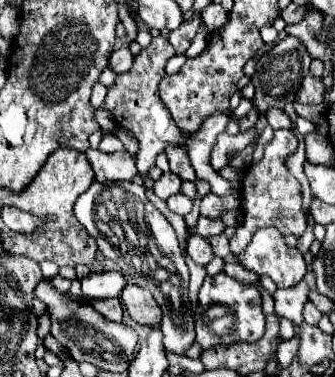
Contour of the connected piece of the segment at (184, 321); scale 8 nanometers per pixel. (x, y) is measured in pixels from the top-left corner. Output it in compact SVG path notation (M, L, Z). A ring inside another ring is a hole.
M93 183L89 187L89 191L85 191L83 197L79 197L75 201L75 207L73 207L75 217L89 231L89 235L95 237L99 251L107 259L111 259L131 283L145 287L153 293L155 301L163 309L161 331L165 335L165 339L163 339L165 349L185 355L185 349L195 341L195 331L193 331L195 323L193 323L193 317L189 315L189 299L187 299L189 269L181 255L179 241L175 237L175 229L157 211L157 207L153 207L153 203L145 197L143 187L131 185L131 189L125 189L125 191L113 191L109 187L103 187L101 183ZM125 191L129 195L135 195L137 199L131 201L125 195ZM159 269L167 271L167 277L165 277L167 287L157 287L161 283L157 279Z

